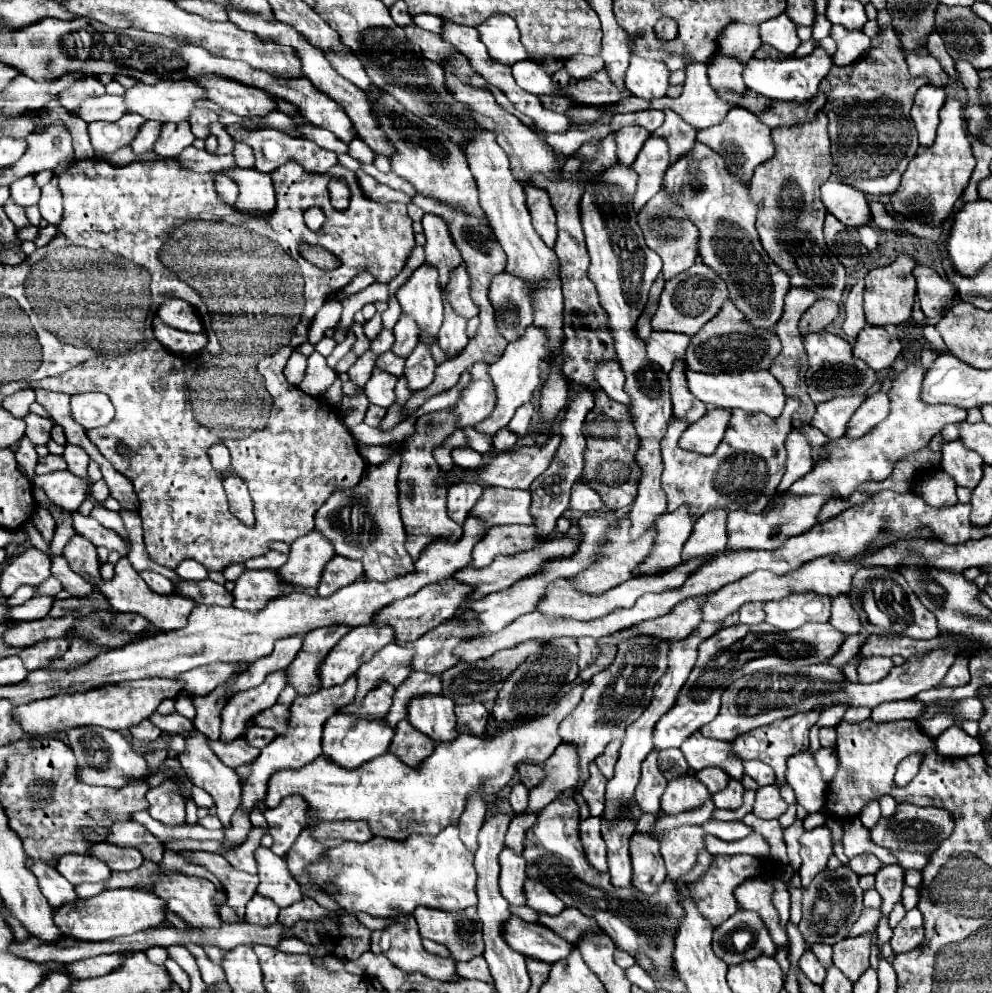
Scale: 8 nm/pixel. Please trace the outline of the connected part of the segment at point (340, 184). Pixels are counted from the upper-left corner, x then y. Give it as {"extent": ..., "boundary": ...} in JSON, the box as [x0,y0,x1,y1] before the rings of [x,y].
{"extent":[328,181,350,209],"boundary":[[[330,181],[328,189],[330,189],[332,205],[334,205],[336,209],[346,209],[346,207],[348,207],[348,199],[350,199],[348,185],[346,185],[344,181]]]}

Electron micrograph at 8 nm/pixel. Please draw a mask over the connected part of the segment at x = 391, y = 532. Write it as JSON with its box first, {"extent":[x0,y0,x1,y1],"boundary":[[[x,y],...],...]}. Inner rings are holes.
{"extent":[314,441,412,581],"boundary":[[[392,441],[384,447],[390,451],[390,457],[384,463],[370,465],[358,485],[334,489],[314,515],[316,531],[334,545],[336,555],[362,561],[364,575],[376,581],[394,579],[394,575],[406,575],[412,571],[412,557],[404,549],[406,535],[400,521],[396,491],[396,471],[400,469],[398,443]]]}

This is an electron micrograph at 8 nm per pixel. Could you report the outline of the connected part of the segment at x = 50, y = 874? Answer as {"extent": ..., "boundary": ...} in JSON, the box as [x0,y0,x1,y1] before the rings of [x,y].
{"extent":[28,859,78,907],"boundary":[[[28,859],[28,869],[36,875],[38,887],[52,907],[60,907],[60,903],[70,903],[78,899],[72,891],[72,885],[42,859]]]}

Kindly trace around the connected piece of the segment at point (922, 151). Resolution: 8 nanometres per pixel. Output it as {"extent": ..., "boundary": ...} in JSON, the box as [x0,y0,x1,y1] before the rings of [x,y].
{"extent":[892,97,976,223],"boundary":[[[948,97],[940,109],[938,135],[930,147],[920,147],[916,157],[910,161],[908,169],[902,175],[898,191],[892,195],[892,207],[904,217],[918,217],[926,223],[942,223],[952,215],[954,203],[968,185],[970,173],[976,165],[976,159],[970,151],[968,127],[964,119],[964,105]]]}

